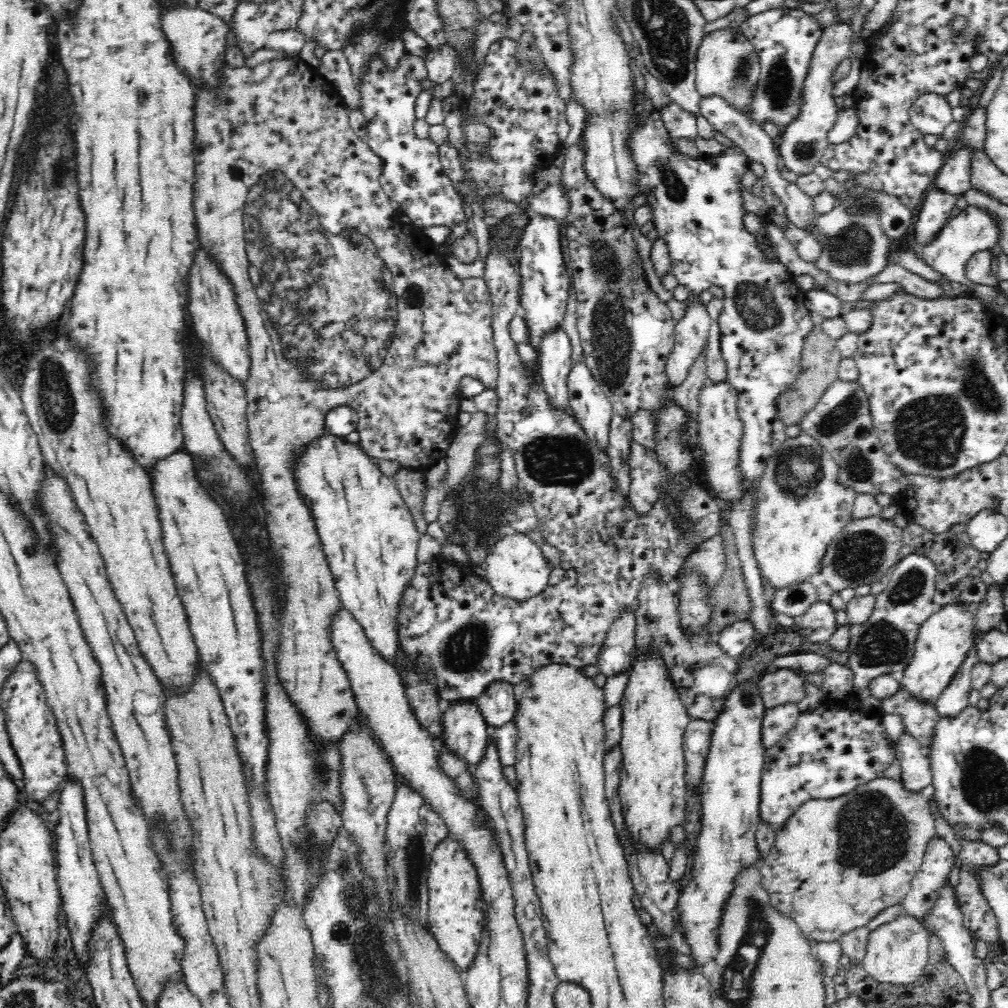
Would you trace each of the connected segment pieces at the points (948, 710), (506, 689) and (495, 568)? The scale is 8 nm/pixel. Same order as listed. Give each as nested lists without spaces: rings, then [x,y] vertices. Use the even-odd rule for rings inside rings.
[[[976,642],[969,654],[966,654],[966,660],[958,668],[950,684],[944,688],[944,691],[936,698],[935,707],[940,716],[956,716],[960,710],[964,710],[969,705],[971,675],[974,666],[980,663],[980,656]]]
[[[496,680],[474,701],[478,703],[487,725],[496,728],[504,726],[514,718],[517,709],[516,695],[516,686],[506,680]]]
[[[504,532],[504,536],[492,544],[485,560],[487,582],[500,596],[516,599],[532,598],[540,594],[548,584],[550,564],[544,559],[539,545],[527,534]]]

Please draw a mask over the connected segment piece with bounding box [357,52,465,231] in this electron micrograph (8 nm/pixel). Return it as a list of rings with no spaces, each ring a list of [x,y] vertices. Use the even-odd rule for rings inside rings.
[[[377,52],[374,53],[363,66],[363,73],[358,76],[359,106],[366,119],[367,145],[381,158],[382,172],[380,183],[386,195],[400,205],[402,213],[407,215],[412,222],[412,228],[418,231],[429,228],[432,225],[455,226],[464,220],[463,198],[452,180],[444,171],[440,160],[439,146],[430,138],[421,139],[414,130],[417,120],[414,109],[418,94],[428,85],[428,69],[425,65],[425,57],[405,53],[394,68],[388,68],[386,60]]]

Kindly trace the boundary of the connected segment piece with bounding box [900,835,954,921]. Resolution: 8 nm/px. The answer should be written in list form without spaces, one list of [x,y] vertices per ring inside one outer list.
[[[938,835],[929,842],[924,860],[910,883],[910,890],[902,899],[902,914],[922,921],[934,908],[940,890],[949,884],[950,872],[954,870],[954,854],[950,845]]]

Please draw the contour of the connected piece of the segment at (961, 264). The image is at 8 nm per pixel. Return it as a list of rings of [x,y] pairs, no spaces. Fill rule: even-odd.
[[[968,206],[965,210],[957,211],[946,226],[936,234],[936,238],[924,246],[916,247],[916,258],[919,258],[933,268],[940,276],[943,276],[946,281],[960,282],[967,284],[970,282],[966,278],[965,268],[969,258],[979,251],[988,251],[996,244],[999,244],[1000,233],[997,226],[992,222],[992,219],[986,213]]]

